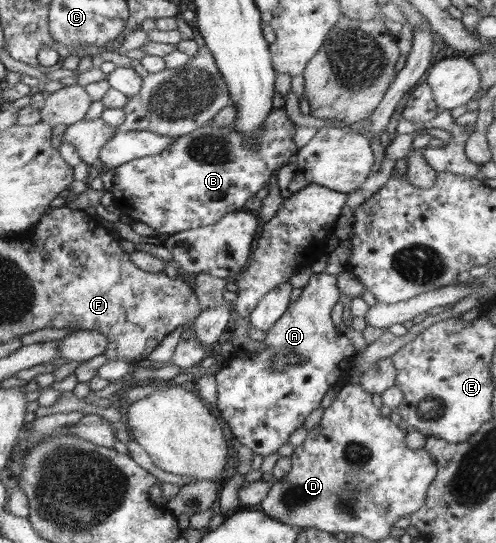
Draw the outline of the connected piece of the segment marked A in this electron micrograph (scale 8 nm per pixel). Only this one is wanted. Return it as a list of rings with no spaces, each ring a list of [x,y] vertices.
[[[325,271],[310,277],[308,284],[302,289],[300,297],[290,303],[284,315],[266,330],[263,343],[266,348],[261,352],[237,349],[233,356],[225,361],[214,374],[217,382],[216,408],[235,436],[238,444],[248,446],[260,456],[268,456],[278,452],[284,444],[289,443],[290,435],[303,426],[306,417],[316,410],[328,392],[348,370],[346,364],[354,362],[356,350],[350,340],[334,330],[331,312],[338,303],[340,290],[336,275]]]

